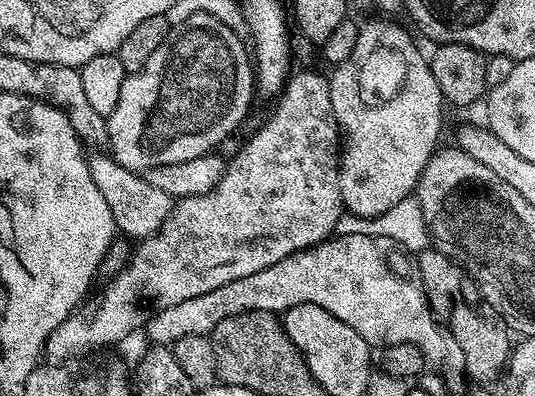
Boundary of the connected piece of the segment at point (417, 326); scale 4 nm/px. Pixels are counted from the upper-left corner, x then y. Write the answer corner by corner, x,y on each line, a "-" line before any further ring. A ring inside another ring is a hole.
369,233
331,237
264,268
264,272
252,272
252,276
244,276
244,280
232,280
232,284
220,284
220,288
204,292
204,296
192,296
192,300
172,304
172,308
164,308
150,319
148,331
154,341
151,343
166,348
184,336
209,336
220,320
228,320
228,316
243,314
246,310
281,316
288,308
296,308
296,304
316,304
324,308
324,312
332,312
332,316
344,320
344,324
371,347
416,344
422,351
429,351
429,334
436,322
426,295
417,285
414,287
390,271
377,246
379,243
370,237

